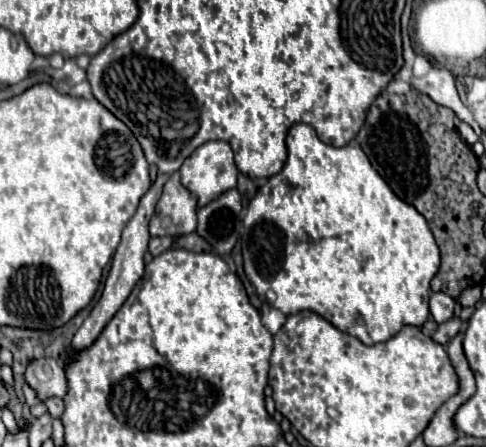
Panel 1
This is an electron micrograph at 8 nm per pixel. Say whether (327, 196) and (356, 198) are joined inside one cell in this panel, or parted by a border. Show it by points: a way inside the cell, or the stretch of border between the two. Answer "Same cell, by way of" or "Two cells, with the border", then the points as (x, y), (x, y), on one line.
Same cell, by way of (341, 195)

